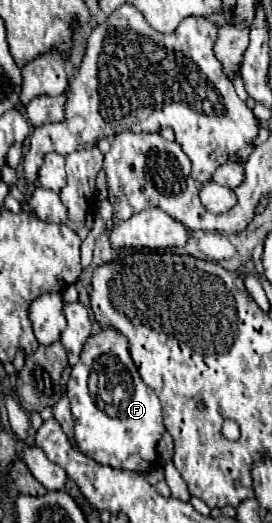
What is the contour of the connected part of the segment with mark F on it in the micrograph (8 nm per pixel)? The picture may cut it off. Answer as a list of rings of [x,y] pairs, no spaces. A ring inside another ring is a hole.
[[[104,329],[86,341],[80,353],[80,361],[72,367],[68,379],[68,399],[74,415],[74,441],[84,455],[92,457],[102,465],[138,471],[138,473],[144,473],[152,465],[156,465],[158,459],[156,445],[166,431],[162,423],[162,407],[158,395],[142,381],[130,357],[126,337],[122,337],[116,329]]]

